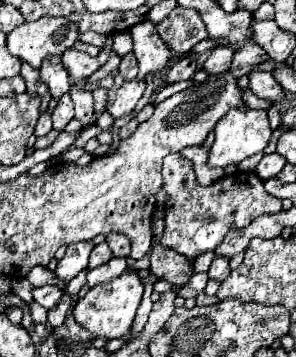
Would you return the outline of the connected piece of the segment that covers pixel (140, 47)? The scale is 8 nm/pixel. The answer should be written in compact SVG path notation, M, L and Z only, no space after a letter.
M142 19L138 25L130 29L132 35L132 51L140 63L138 77L144 79L148 73L160 73L168 63L168 47L156 33L156 25L150 19Z

